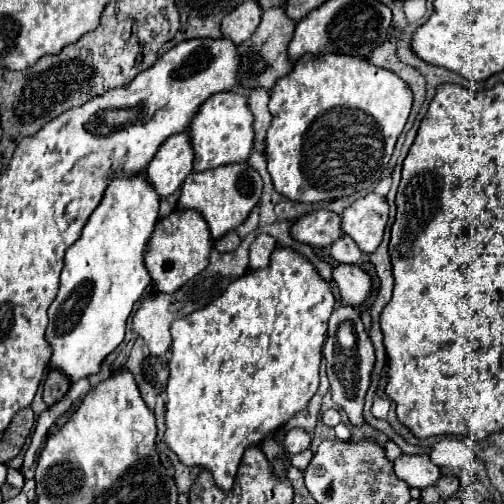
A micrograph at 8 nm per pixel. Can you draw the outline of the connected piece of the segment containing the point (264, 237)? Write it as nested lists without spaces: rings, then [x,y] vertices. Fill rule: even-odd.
[[[260,234],[250,248],[250,268],[252,270],[266,268],[270,264],[270,256],[274,248],[276,248],[276,240],[268,234]]]

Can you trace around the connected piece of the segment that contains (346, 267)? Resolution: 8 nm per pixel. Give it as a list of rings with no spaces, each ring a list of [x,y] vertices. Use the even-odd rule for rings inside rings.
[[[338,264],[332,270],[332,278],[338,284],[344,306],[360,306],[372,288],[370,276],[358,264]]]

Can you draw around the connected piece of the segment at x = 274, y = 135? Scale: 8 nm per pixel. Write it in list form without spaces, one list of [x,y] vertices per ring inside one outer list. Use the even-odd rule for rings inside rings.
[[[346,54],[302,56],[294,62],[292,72],[276,82],[270,94],[272,124],[266,136],[266,162],[274,188],[296,202],[338,200],[370,188],[388,166],[396,140],[408,122],[410,108],[412,90],[390,70]]]

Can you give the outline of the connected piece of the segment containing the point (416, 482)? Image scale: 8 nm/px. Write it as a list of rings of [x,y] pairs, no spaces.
[[[400,456],[394,462],[394,472],[408,486],[426,488],[440,478],[440,468],[426,456]]]

